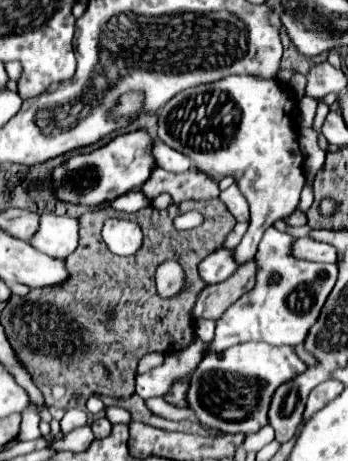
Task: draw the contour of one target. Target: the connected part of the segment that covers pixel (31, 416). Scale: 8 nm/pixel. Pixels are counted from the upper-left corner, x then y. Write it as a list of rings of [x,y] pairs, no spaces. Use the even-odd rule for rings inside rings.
[[[34,405],[28,406],[22,412],[18,441],[28,441],[39,438],[41,436],[39,429],[40,420],[41,418],[36,407]]]

